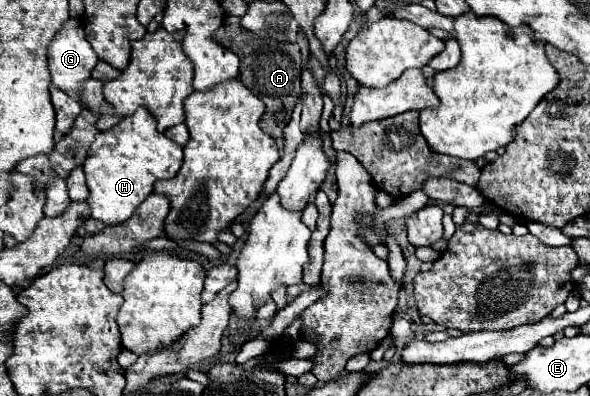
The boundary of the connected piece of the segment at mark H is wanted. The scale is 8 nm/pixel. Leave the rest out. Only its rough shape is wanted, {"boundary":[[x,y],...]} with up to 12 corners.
{"boundary":[[136,108],[84,162],[92,218],[126,222],[182,148]]}

